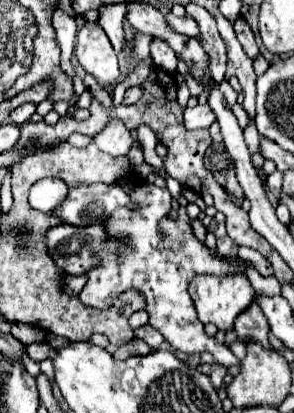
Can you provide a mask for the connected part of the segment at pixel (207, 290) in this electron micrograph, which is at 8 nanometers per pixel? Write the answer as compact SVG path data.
M199 275L189 285L191 299L195 301L195 309L199 313L201 323L213 323L219 331L231 331L239 313L251 307L255 301L255 289L251 287L245 275L229 275L229 277L215 277L215 275Z

